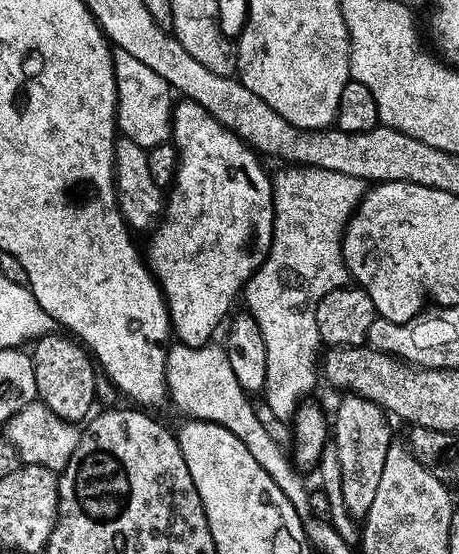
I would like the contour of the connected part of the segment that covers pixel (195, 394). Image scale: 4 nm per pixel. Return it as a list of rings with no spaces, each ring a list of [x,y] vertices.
[[[183,344],[169,345],[167,347],[168,359],[164,365],[164,384],[167,397],[172,397],[172,402],[188,414],[189,419],[197,422],[213,422],[238,436],[246,448],[250,448],[250,456],[266,468],[268,475],[286,492],[290,504],[298,512],[302,519],[311,519],[312,506],[308,503],[308,490],[304,482],[299,478],[297,467],[284,456],[284,450],[276,443],[276,438],[264,427],[262,419],[256,415],[252,407],[253,399],[245,393],[242,384],[234,376],[230,368],[230,360],[226,360],[226,352],[223,345],[205,344],[202,346],[185,346]]]

